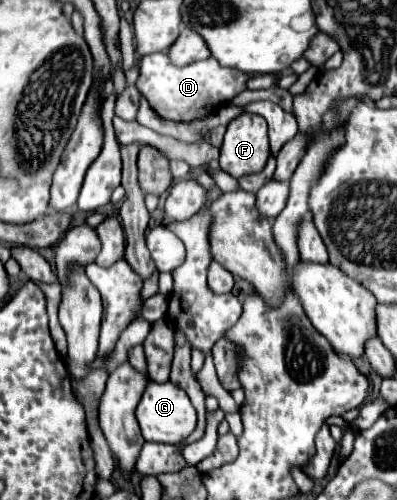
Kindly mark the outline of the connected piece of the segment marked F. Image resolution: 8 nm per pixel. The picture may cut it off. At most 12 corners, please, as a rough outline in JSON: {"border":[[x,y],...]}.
{"border":[[235,117],[219,165],[235,179],[259,173],[269,157],[267,121]]}

